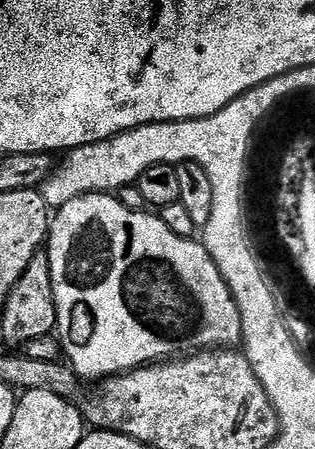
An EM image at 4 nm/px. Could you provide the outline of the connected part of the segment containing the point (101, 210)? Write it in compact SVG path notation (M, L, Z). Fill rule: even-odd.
M101 192L85 194L81 198L73 198L71 202L65 202L65 206L58 208L49 220L45 253L48 256L49 270L51 271L51 289L55 295L57 340L59 336L60 342L63 343L63 352L67 355L66 363L75 371L75 375L84 381L96 380L96 382L115 375L111 371L111 356L119 356L119 360L115 360L115 364L132 364L134 368L142 368L148 364L166 362L172 358L183 358L188 354L208 350L227 350L238 345L243 338L243 327L237 304L225 278L217 270L213 258L207 253L202 243L195 238L184 238L173 234L173 230L169 230L169 226L165 226L165 222L160 220L158 215L147 210L134 212L133 209L126 208L118 200L119 198L118 195Z

